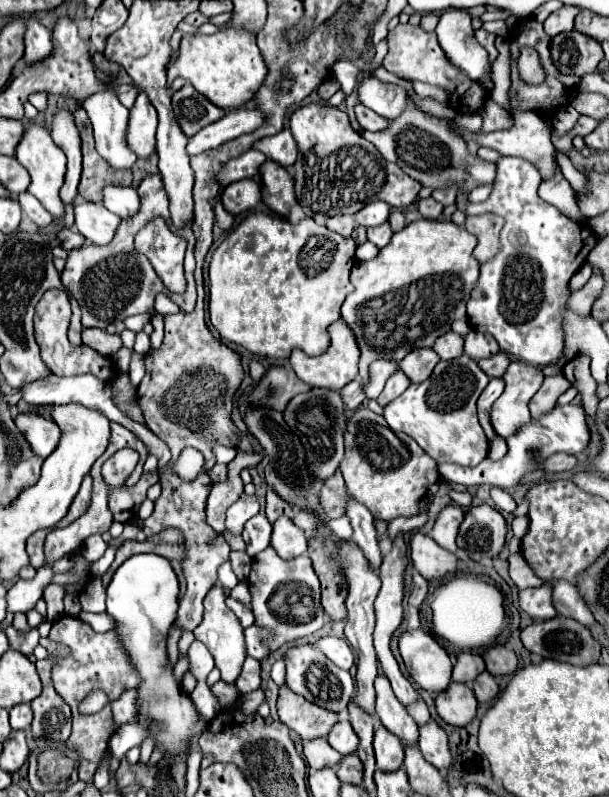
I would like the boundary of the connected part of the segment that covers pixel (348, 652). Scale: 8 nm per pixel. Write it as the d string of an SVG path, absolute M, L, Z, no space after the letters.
M335 636L322 637L322 639L316 641L316 649L322 651L340 669L350 669L352 663L354 663L352 649L348 647L348 643L343 638Z

